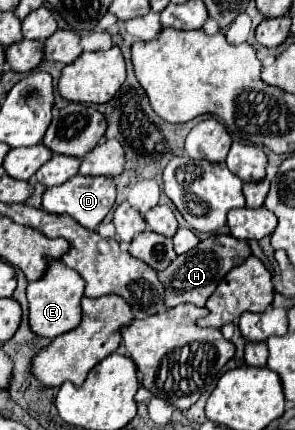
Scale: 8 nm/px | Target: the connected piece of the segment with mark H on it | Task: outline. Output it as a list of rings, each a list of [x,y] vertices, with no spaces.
[[[213,235],[201,241],[197,247],[171,261],[165,271],[157,273],[159,281],[165,287],[165,307],[175,307],[179,303],[193,303],[197,307],[205,307],[205,301],[223,281],[227,271],[241,265],[249,255],[251,249],[247,241],[239,241],[233,235]]]

